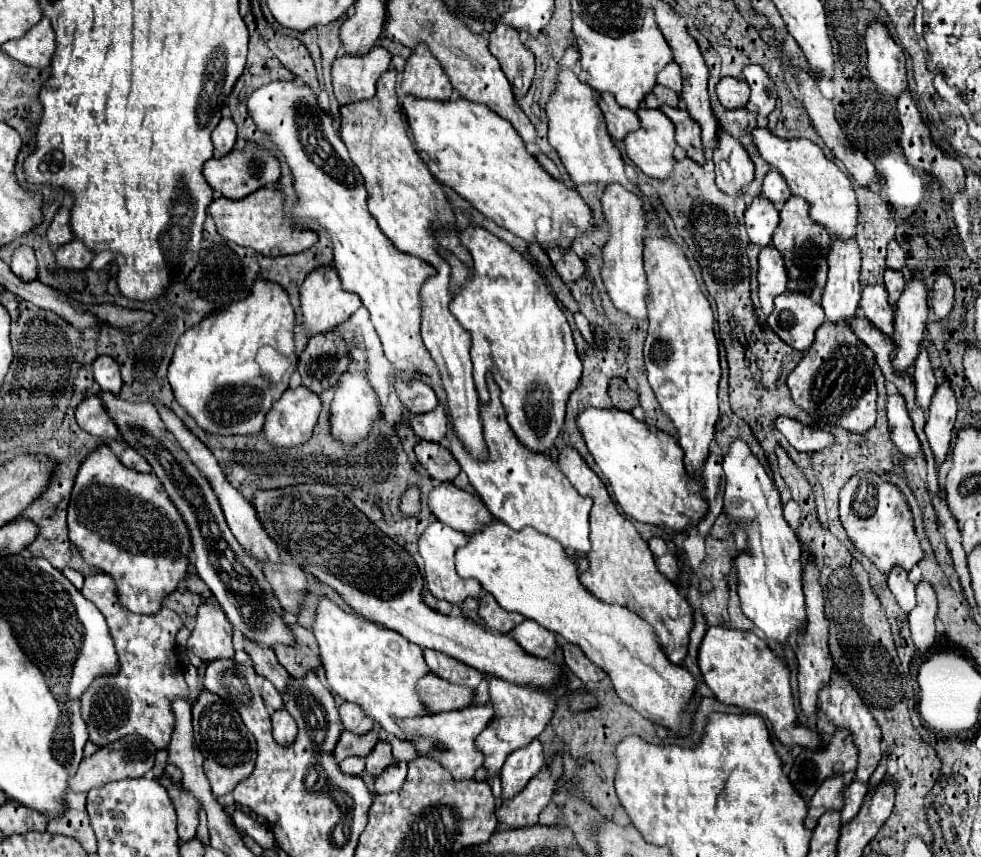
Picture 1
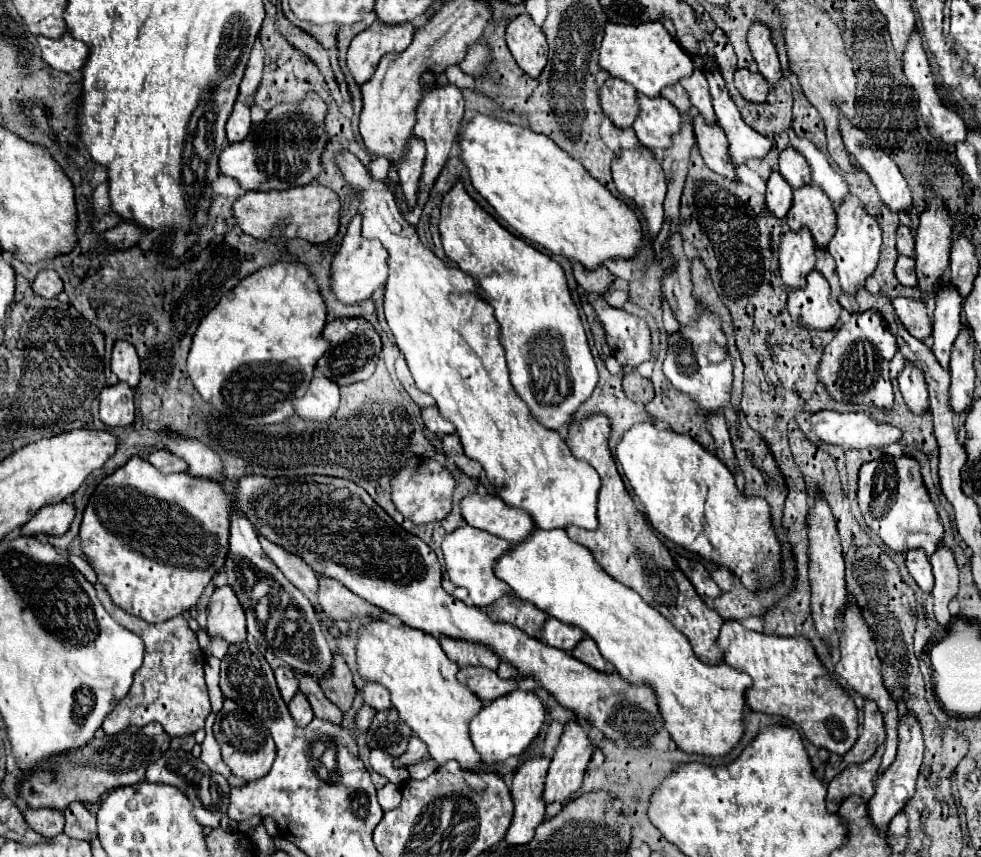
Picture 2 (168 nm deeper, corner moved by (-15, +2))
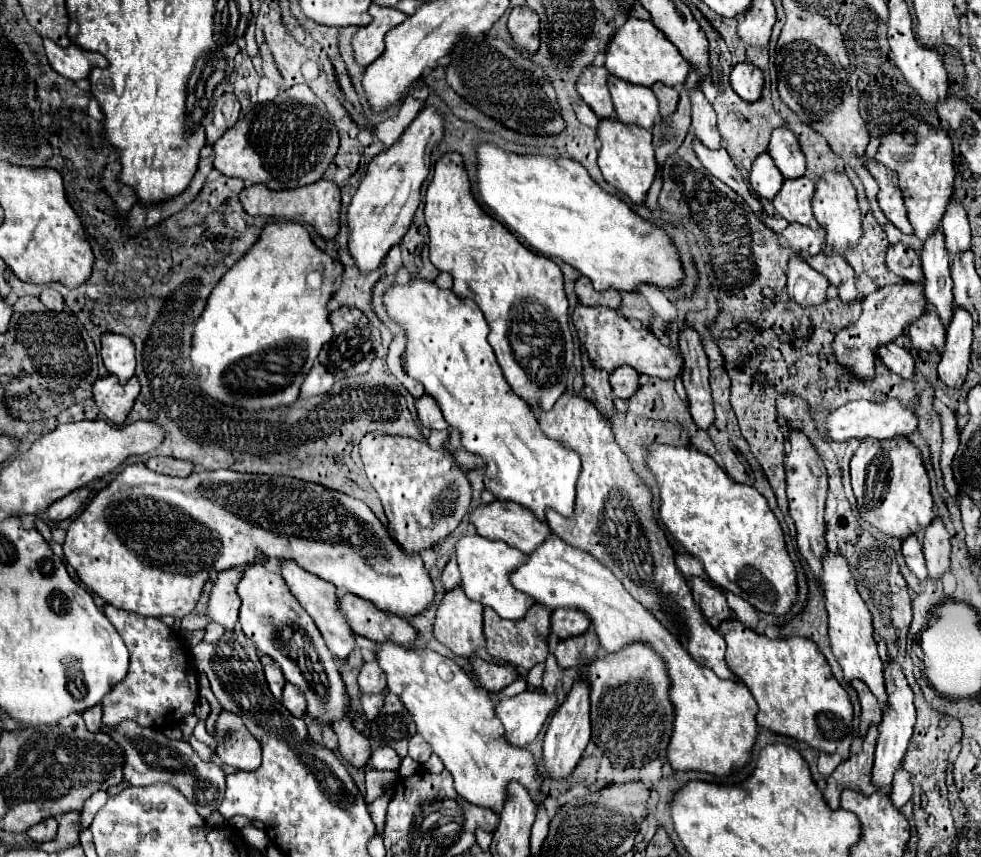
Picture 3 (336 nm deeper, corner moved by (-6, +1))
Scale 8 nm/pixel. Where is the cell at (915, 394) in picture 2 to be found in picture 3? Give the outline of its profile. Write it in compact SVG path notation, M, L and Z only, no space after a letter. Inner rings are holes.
M897 343L879 345L877 357L887 365L887 369L891 369L893 373L897 373L905 379L911 379L915 375L915 365L913 365L911 353Z

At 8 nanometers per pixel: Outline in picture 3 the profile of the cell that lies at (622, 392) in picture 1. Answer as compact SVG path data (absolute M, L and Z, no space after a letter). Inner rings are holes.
M623 365L609 375L609 381L611 381L615 397L629 399L639 387L639 373L635 373L635 369Z

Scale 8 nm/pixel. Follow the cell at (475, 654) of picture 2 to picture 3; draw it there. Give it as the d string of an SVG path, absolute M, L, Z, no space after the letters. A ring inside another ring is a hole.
M463 587L445 593L437 607L435 637L461 657L471 657L477 647L485 647L483 605L465 597Z

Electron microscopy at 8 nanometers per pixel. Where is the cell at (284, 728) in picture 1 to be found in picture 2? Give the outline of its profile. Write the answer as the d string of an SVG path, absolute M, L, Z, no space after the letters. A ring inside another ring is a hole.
M298 692L298 694L288 702L288 710L290 710L294 722L296 722L300 728L302 728L302 726L308 726L308 724L312 722L312 718L314 718L314 712L312 712L312 708L310 708L310 704L308 704L308 700L306 700L306 696L304 696L302 692Z

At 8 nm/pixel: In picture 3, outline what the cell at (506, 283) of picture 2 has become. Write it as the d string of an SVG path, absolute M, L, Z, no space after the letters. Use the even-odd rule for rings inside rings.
M445 153L435 163L433 179L429 181L425 195L425 223L429 227L429 259L431 263L453 277L453 293L471 297L483 311L491 325L489 345L493 347L497 361L513 387L533 407L549 411L551 405L565 393L569 367L573 365L573 335L569 329L567 297L563 291L563 273L549 257L529 251L517 237L493 219L473 197L471 181L459 153Z

